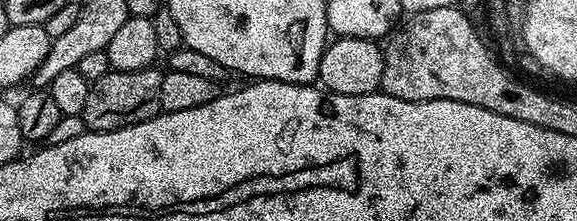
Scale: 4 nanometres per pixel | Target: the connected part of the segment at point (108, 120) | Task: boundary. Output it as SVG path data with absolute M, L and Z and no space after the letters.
M154 67L139 71L109 70L98 80L91 82L88 101L82 110L82 120L87 131L115 131L143 123L162 111L160 105L160 81L163 72Z

